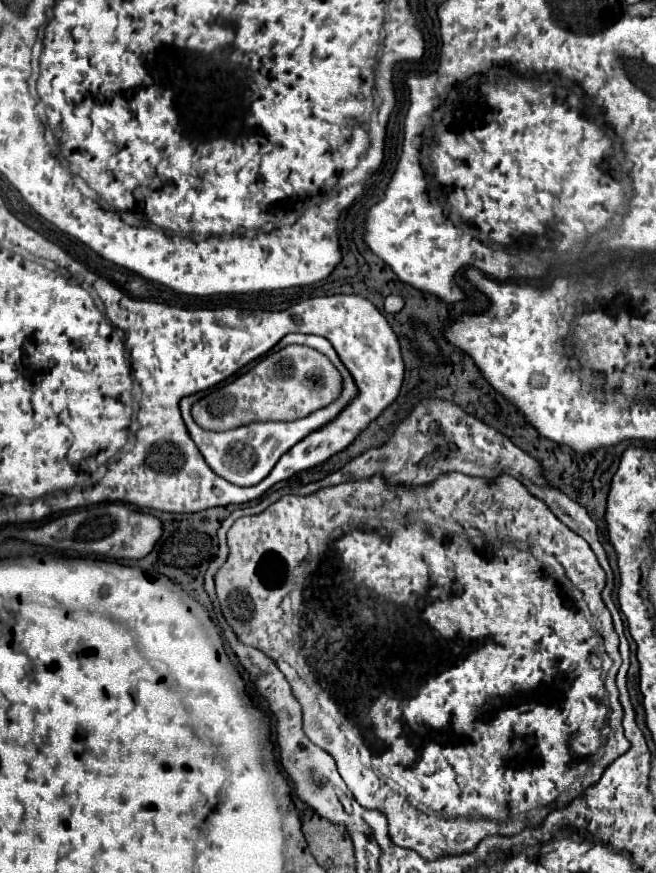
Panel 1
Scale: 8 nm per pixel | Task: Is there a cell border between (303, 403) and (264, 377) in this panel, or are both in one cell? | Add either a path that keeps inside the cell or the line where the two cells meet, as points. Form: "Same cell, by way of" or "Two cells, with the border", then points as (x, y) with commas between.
Same cell, by way of (308, 399)

